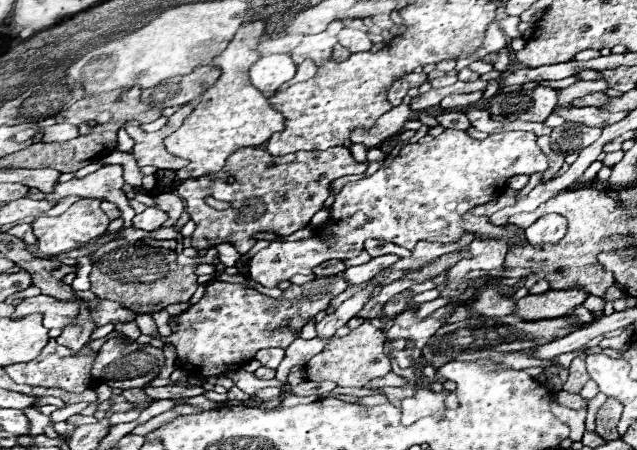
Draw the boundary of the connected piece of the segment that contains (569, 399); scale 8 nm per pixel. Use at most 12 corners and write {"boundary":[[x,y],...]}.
{"boundary":[[570,392],[558,394],[558,404],[580,410],[588,402]]}

